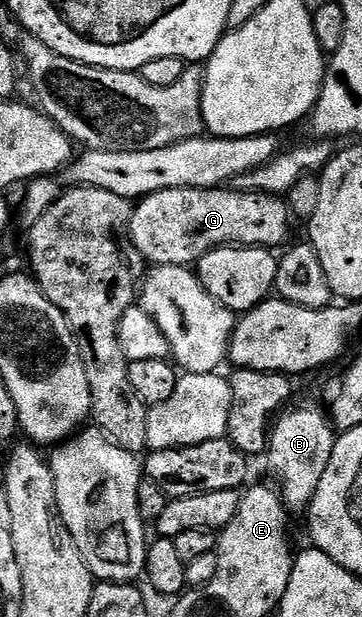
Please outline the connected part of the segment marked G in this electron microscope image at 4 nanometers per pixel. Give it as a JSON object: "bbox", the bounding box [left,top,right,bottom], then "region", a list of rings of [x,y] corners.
{"bbox":[129,188,295,267],"region":[[[171,188],[148,194],[133,206],[129,225],[129,235],[146,263],[159,266],[192,267],[208,250],[219,246],[263,246],[266,248],[284,247],[290,241],[289,233],[295,227],[295,219],[289,213],[289,203],[284,197],[275,194],[250,192],[244,188],[218,188],[208,192],[198,192],[195,188]]]}

